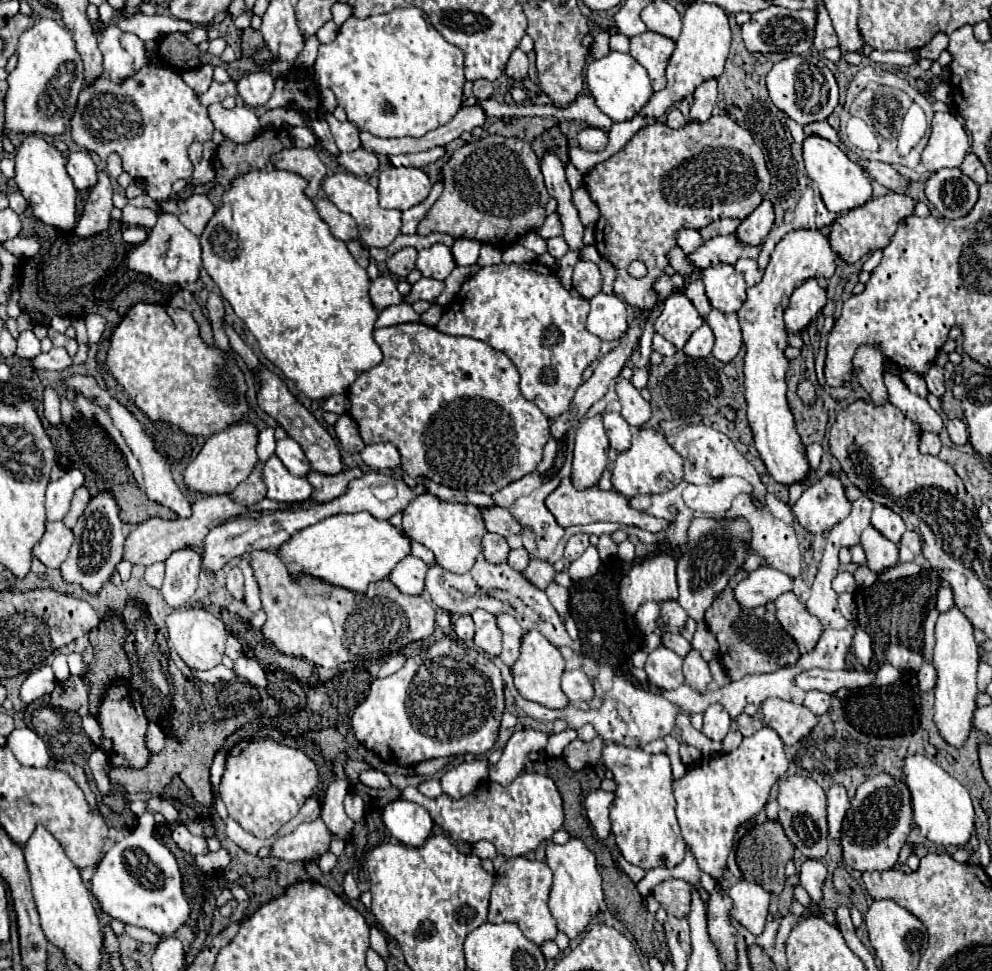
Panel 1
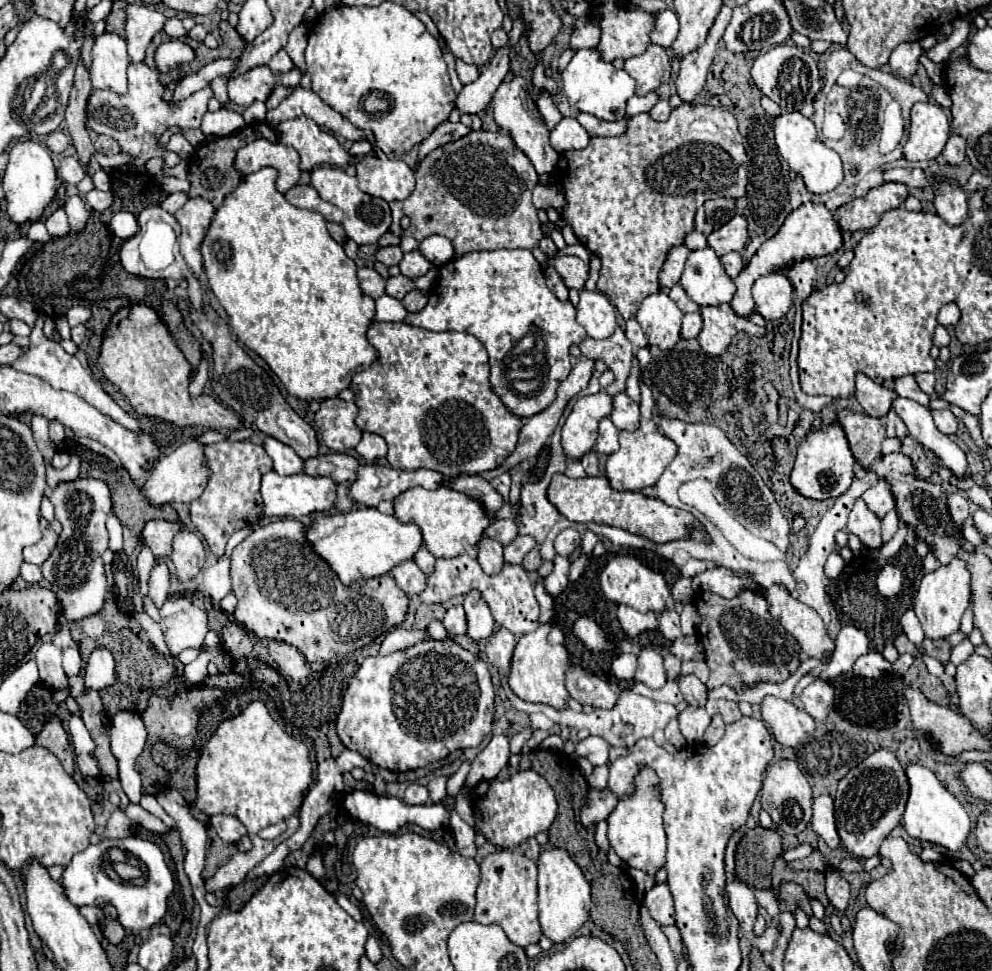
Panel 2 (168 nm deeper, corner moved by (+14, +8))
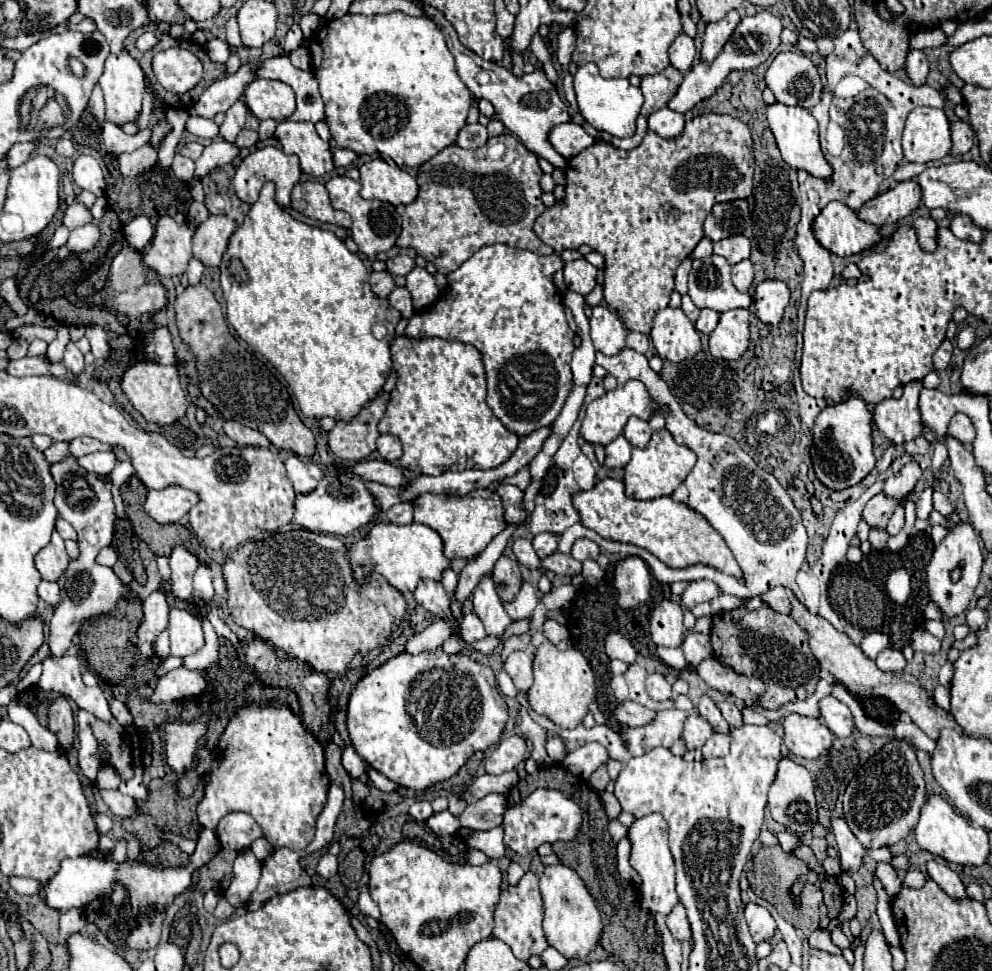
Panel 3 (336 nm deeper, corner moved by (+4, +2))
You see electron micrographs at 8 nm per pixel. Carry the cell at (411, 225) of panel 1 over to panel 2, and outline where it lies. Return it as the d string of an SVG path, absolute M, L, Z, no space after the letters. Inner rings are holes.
M442 122L432 134L430 134L430 138L426 138L424 142L422 142L422 146L420 146L420 150L418 150L418 158L422 160L426 154L430 154L434 148L438 148L438 146L444 146L444 144L448 144L448 142L452 142L452 140L460 140L462 136L466 136L470 132L470 126L464 126L462 122L456 122L456 124L452 124L452 122Z

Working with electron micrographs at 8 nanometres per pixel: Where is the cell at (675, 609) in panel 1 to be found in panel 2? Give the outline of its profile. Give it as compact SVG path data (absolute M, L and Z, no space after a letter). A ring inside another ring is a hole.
M668 608L666 612L662 612L662 614L658 616L658 622L660 622L658 630L664 634L666 640L674 642L674 640L678 640L678 638L684 636L682 630L680 630L680 618L678 618L678 614L676 614L672 608Z

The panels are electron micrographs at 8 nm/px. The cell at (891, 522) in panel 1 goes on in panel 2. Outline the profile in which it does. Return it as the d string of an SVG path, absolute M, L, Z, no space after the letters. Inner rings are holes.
M880 480L876 486L868 488L862 498L866 500L868 508L878 516L882 518L890 508L896 506L896 500L894 500L894 494L892 494L892 488L886 480Z

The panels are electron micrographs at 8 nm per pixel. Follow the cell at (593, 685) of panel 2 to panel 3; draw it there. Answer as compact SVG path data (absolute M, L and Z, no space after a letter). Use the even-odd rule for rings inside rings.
M624 700L618 704L616 712L614 712L614 718L620 722L620 724L626 724L626 726L644 726L648 724L652 718L656 716L654 710L648 710L632 700Z

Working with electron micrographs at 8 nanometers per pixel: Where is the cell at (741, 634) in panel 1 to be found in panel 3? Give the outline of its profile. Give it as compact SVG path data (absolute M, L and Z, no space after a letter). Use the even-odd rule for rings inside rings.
M768 606L756 610L736 608L714 614L710 638L714 656L724 666L730 666L736 674L756 676L766 684L764 696L756 700L762 708L776 710L796 698L808 698L820 680L820 666L808 648L806 634L790 616L778 614Z

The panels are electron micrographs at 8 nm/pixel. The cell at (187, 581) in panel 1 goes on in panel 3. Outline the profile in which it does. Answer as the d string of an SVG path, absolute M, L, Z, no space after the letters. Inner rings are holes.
M160 590L150 594L144 602L144 620L138 628L138 646L140 646L140 654L150 658L154 652L154 640L158 636L158 632L162 632L168 626L168 602L166 602L166 594L162 594Z

